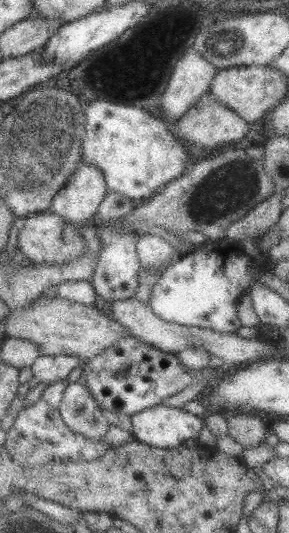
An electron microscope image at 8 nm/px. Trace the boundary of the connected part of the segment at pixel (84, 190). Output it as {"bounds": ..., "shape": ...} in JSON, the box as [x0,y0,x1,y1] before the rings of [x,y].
{"bounds":[48,163,107,227],"shape":[[[81,163],[53,196],[48,211],[77,227],[92,223],[107,190],[103,174],[93,165]]]}

